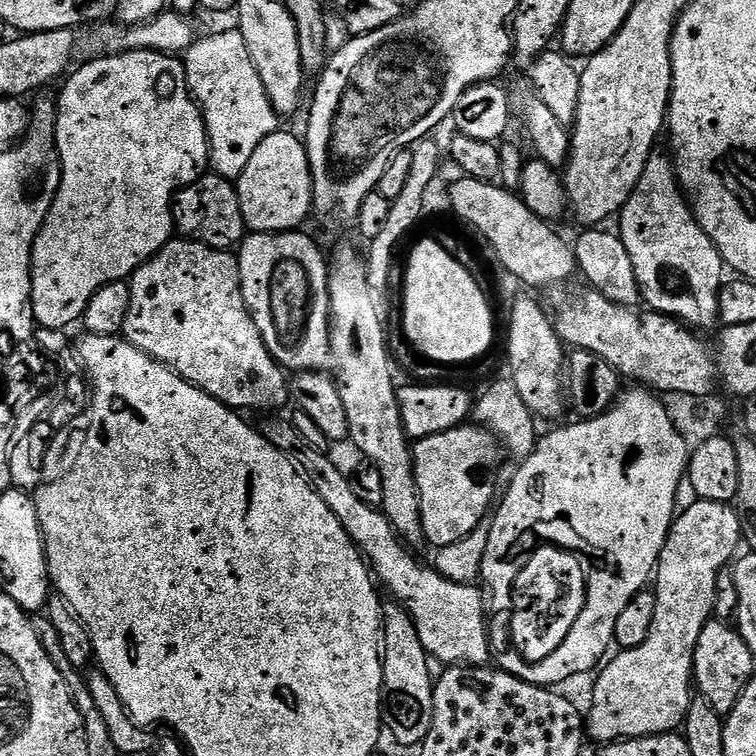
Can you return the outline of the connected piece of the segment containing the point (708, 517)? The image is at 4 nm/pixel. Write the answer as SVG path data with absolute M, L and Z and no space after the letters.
M696 500L672 521L666 546L662 546L660 561L656 563L654 573L656 605L654 622L650 622L650 634L646 634L646 642L642 642L640 648L617 651L617 656L613 655L599 669L600 677L597 678L596 689L592 692L592 709L586 712L586 732L591 739L593 736L597 740L597 745L612 744L616 740L657 736L663 732L676 732L683 725L694 699L692 655L696 649L698 634L702 634L709 620L713 619L712 607L716 601L718 574L733 563L737 555L736 547L741 547L741 544L740 519L732 504Z

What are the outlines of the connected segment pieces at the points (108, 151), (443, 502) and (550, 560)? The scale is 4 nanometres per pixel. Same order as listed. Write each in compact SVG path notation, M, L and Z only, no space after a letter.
M123 52L120 56L97 55L89 60L92 61L82 65L80 69L77 67L63 81L64 89L61 90L60 101L54 109L56 118L54 147L58 157L58 172L60 168L60 185L56 188L56 197L51 197L48 215L45 216L44 224L32 247L32 315L36 317L36 323L41 328L70 329L75 320L77 323L83 317L90 298L94 298L98 289L112 284L115 280L127 281L140 265L152 259L169 240L173 239L172 202L176 193L200 179L210 168L208 131L204 125L204 115L200 113L200 106L188 89L183 59L167 52Z
M468 427L427 436L415 441L412 449L424 540L432 543L436 550L462 542L462 538L481 527L497 499L496 475L500 472L502 445L487 429Z
M555 546L538 548L528 556L526 566L522 574L518 574L512 591L512 635L510 639L512 646L522 654L522 658L526 658L531 664L542 662L542 658L550 658L550 654L554 654L554 650L562 646L574 622L578 622L578 614L582 614L584 609L584 599L588 597L586 568L584 572L583 566L580 565L581 557L577 553Z

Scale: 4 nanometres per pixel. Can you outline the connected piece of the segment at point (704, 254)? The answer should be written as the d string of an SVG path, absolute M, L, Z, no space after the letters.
M654 154L646 162L646 170L642 170L638 186L634 186L630 198L618 213L618 235L630 253L630 262L634 262L634 274L638 278L643 303L651 311L678 320L693 330L712 328L720 320L720 294L725 283L726 265L712 239L700 229L692 206L688 203L679 180L676 179L673 161L667 155L664 156Z

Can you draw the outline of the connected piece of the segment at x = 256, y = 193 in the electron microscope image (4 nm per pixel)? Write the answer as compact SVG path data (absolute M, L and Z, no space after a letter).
M285 130L270 134L254 150L246 170L235 181L236 193L242 206L244 223L252 232L290 232L301 227L312 206L312 171L308 165L308 150L303 139L291 136Z

